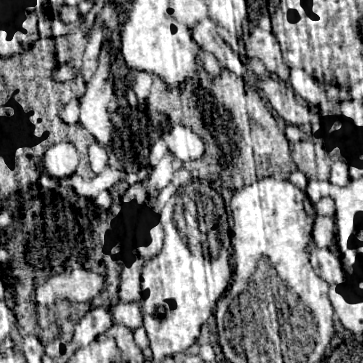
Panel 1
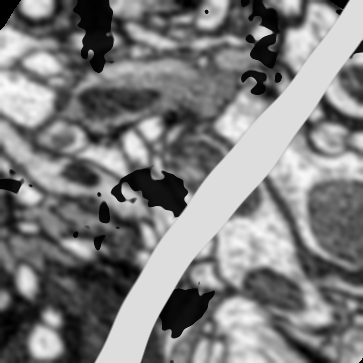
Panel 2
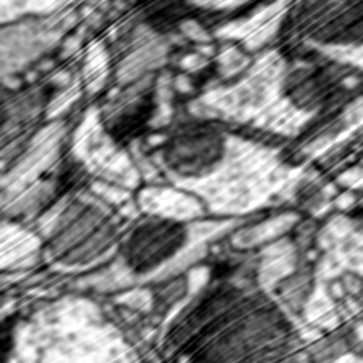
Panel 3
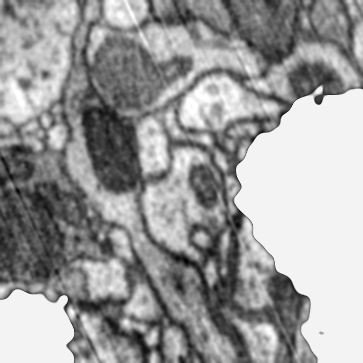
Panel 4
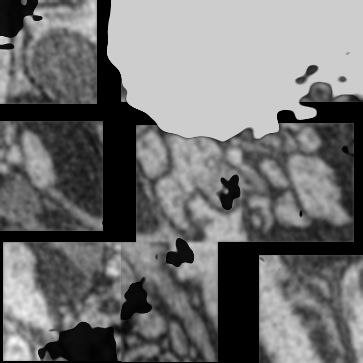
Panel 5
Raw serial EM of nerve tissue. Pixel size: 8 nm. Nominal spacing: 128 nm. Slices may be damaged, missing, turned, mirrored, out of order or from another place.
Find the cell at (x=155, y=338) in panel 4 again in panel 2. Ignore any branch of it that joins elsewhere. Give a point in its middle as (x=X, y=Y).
(x=307, y=340)

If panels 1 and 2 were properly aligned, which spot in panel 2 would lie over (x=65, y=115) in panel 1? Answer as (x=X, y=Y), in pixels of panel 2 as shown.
(x=15, y=198)

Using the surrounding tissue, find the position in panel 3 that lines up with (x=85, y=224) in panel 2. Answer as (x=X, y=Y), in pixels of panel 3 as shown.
(x=178, y=273)

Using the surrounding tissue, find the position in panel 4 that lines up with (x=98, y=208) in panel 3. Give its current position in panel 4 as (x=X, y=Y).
(x=157, y=95)

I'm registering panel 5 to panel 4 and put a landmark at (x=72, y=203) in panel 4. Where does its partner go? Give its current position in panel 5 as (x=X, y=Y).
(x=63, y=215)

